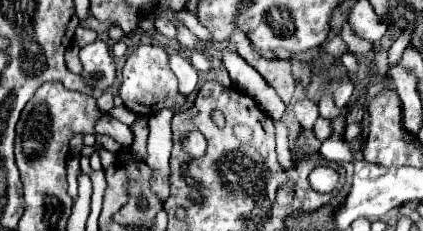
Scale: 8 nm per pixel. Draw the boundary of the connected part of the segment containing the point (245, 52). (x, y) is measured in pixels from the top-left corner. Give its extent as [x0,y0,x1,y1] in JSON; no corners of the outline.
[230,30,294,104]

